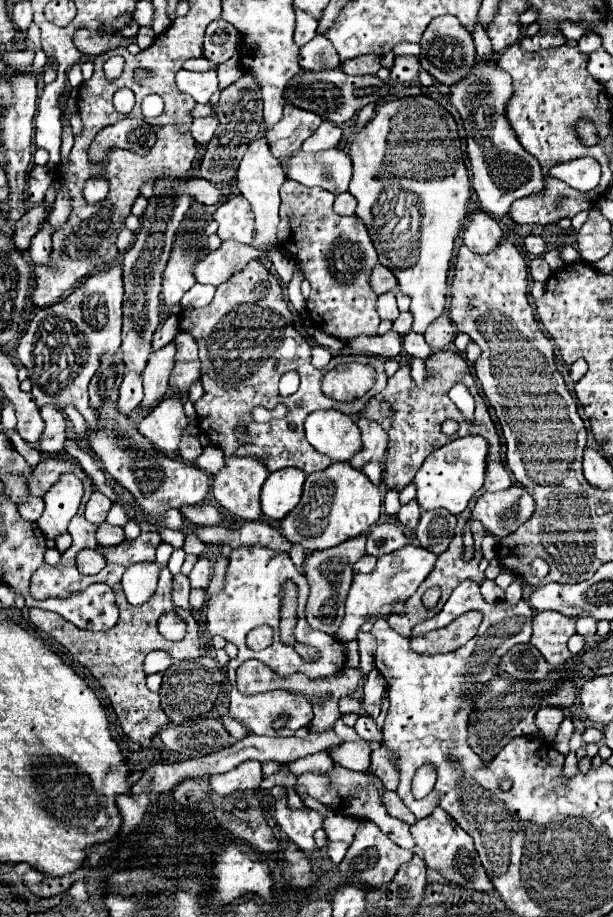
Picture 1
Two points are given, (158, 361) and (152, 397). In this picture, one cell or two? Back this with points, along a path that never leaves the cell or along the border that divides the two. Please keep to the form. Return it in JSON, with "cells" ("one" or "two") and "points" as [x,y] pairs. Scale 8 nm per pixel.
{"cells":"one","points":[[154,379]]}

